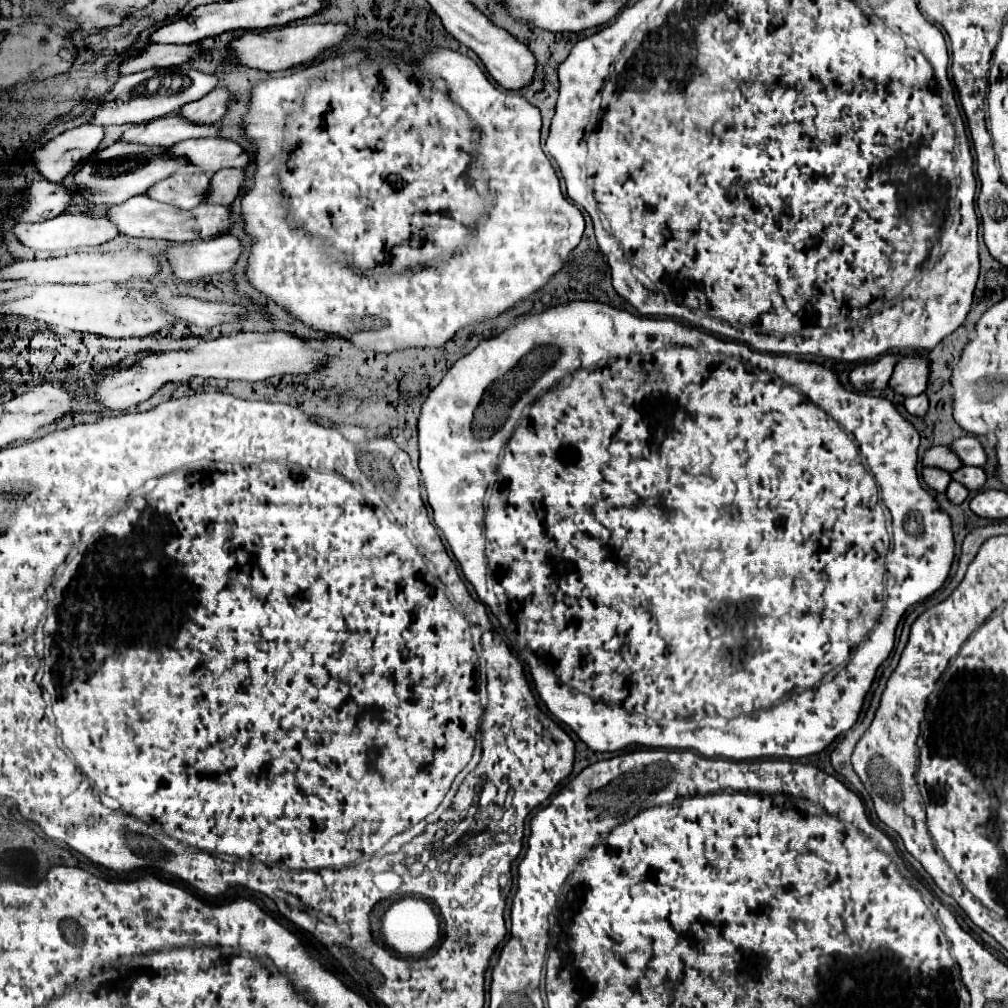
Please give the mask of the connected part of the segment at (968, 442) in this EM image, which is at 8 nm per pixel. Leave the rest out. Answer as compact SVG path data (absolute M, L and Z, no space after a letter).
M966 435L966 437L960 437L956 441L950 443L950 449L952 453L958 455L958 459L964 463L964 465L972 465L972 467L982 467L986 463L986 453L984 449L980 447L978 439L972 437L972 435Z

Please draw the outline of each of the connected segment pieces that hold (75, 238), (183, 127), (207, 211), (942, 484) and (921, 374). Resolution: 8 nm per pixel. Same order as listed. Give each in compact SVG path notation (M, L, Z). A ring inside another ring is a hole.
M66 213L66 215L58 215L54 219L48 219L44 223L18 223L12 233L16 235L16 239L34 249L34 251L62 251L62 253L70 253L76 251L80 247L96 247L102 245L104 241L116 237L116 231L112 231L112 223L108 223L108 219L104 217L90 217L86 213Z
M166 115L160 119L152 119L148 123L132 125L126 133L122 133L120 141L142 143L142 145L164 149L190 137L214 137L218 135L218 129L220 129L218 125L192 127L192 123L184 123L184 119L176 119L176 115Z
M136 195L128 199L126 203L112 205L106 211L106 217L116 225L120 235L128 237L154 237L174 243L188 243L188 241L200 241L208 237L216 237L224 233L230 227L230 213L226 207L194 207L192 211L180 211L176 207L168 207L166 203L156 203L148 199L146 195Z
M924 467L922 477L924 477L924 483L930 489L938 491L938 493L944 493L946 487L948 487L948 483L952 481L952 477L950 477L948 471L940 471L940 469L934 469L934 467Z
M902 357L892 373L890 389L894 393L904 397L922 395L926 391L928 379L928 363L924 363L924 357Z

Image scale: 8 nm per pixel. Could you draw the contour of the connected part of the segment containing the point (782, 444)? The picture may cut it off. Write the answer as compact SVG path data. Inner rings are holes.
M570 301L570 303L566 303L566 305L558 305L558 307L552 307L552 309L548 309L548 311L544 311L544 313L540 313L540 315L530 315L530 317L526 317L526 319L524 319L524 321L522 321L522 323L518 323L518 325L514 325L514 327L510 327L510 329L506 329L506 331L504 331L504 333L500 333L500 335L496 335L496 337L492 337L492 339L486 339L486 341L482 341L482 343L480 343L480 345L478 345L478 347L476 347L476 349L474 349L474 351L472 351L472 353L468 353L468 355L464 355L464 357L462 357L462 359L458 359L458 361L456 361L456 363L454 363L454 367L452 367L452 369L450 369L450 371L448 371L448 373L446 373L446 375L444 375L444 379L442 379L442 381L440 381L440 385L438 385L438 387L436 387L436 389L432 389L432 391L430 391L430 395L428 395L428 399L426 399L426 401L424 401L424 405L422 405L422 413L420 413L420 419L418 419L418 437L420 437L420 471L422 471L422 475L424 475L424 483L426 483L426 491L428 491L428 503L430 503L430 505L432 505L432 509L434 509L434 521L436 521L436 525L438 525L438 529L440 529L440 531L442 531L442 533L444 533L444 537L446 537L446 541L448 541L448 545L450 545L450 549L452 549L452 553L454 553L454 557L456 557L456 559L458 559L458 561L460 561L460 567L462 567L462 571L464 571L464 577L466 577L466 579L468 579L468 581L470 581L470 583L472 583L472 585L474 585L474 589L476 589L476 593L480 593L480 595L478 595L478 598L479 598L479 600L480 600L480 601L481 601L481 602L482 602L482 603L483 603L483 604L484 604L484 605L486 605L486 606L487 606L487 607L488 607L488 608L489 608L489 609L492 609L492 611L494 611L494 615L496 615L496 617L498 617L498 621L500 621L500 625L502 625L502 629L504 629L504 635L506 635L506 637L508 637L508 641L512 641L512 647L514 647L514 649L516 649L516 651L518 651L518 655L520 655L520 659L522 659L522 661L526 661L526 663L528 663L528 667L530 667L530 675L532 675L532 679L534 679L534 687L536 687L536 691L538 691L538 695L540 695L540 699L542 699L542 701L544 701L544 703L546 703L546 707L548 707L548 711L550 711L550 713L552 713L552 715L554 715L554 717L556 717L556 719L560 719L560 721L562 721L562 723L566 723L566 725L568 725L568 727L570 727L570 729L572 729L572 731L574 731L574 733L576 733L576 735L578 735L578 737L580 737L580 739L582 739L582 741L584 741L584 743L586 743L586 745L588 745L588 747L590 747L590 749L592 749L592 751L610 751L610 753L612 753L612 751L622 751L622 749L626 749L626 747L630 747L630 745L640 745L640 747L654 747L654 749L690 749L690 751L696 751L696 753L700 753L700 755L704 755L704 757L724 757L724 759L736 759L736 761L742 761L742 759L758 759L758 757L790 757L790 759L798 759L798 757L806 757L806 755L814 755L814 753L820 753L820 751L822 751L822 749L826 749L826 747L828 747L828 745L830 745L830 743L832 743L832 741L834 741L834 739L836 739L836 737L838 737L838 735L840 735L840 733L844 733L844 731L848 731L848 729L850 729L850 727L852 727L852 725L854 725L854 723L856 723L856 719L858 719L858 713L860 713L860 709L862 709L862 703L864 703L864 697L866 697L866 693L868 693L868 689L870 689L870 685L872 685L872 681L874 681L874 675L876 675L876 669L878 669L878 667L880 667L880 665L882 665L882 661L886 661L886 657L888 657L888 655L890 655L890 651L892 651L892 647L894 647L894 633L896 633L896 625L898 625L898 621L900 621L900 617L902 617L902 615L904 615L904 611L906 611L906 609L908 609L908 607L910 607L910 605L914 605L914 603L920 603L920 601L924 601L924 599L926 599L926 597L930 597L930 595L932 595L932 593L934 593L934 591L938 591L938 589L940 589L940 587L942 587L942 585L944 585L944 581L946 581L946 577L948 577L948 573L950 573L950 565L952 565L952 559L954 559L954 539L952 539L952 525L950 525L950 517L948 517L948 515L946 515L946 513L944 513L944 511L942 511L942 509L940 509L940 507L938 507L938 505L936 505L936 501L934 501L934 499L932 499L932 495L930 495L930 493L928 493L928 491L924 491L924 489L922 489L922 485L920 485L920 481L918 481L918 475L916 475L916 451L918 451L918 443L920 443L920 435L918 435L918 431L916 431L916 429L914 429L914 425L912 425L912 423L908 423L908 421L906 421L906 419L904 419L904 417L902 417L902 415L900 415L900 413L898 413L898 411L896 411L896 407L894 407L894 405L892 405L892 403L890 403L890 401L886 401L886 399L880 399L880 397L868 397L868 395L860 395L860 393L854 393L854 391L846 391L846 389L844 389L844 387L842 387L842 385L840 385L840 383L838 383L838 377L836 377L836 375L834 375L834 373L832 373L832 371L828 371L828 369L826 369L826 367L822 367L822 365L816 365L816 363L806 363L806 361L798 361L798 359L796 359L796 357L788 357L788 355L764 355L764 353L758 353L758 351L752 351L752 349L750 349L750 347L746 347L746 345L742 345L742 343L736 343L736 341L724 341L724 339L720 339L720 337L714 337L714 335L708 335L708 333L704 333L704 331L696 331L696 327L684 327L684 325L682 325L682 323L676 323L676 321L672 321L672 319L646 319L646 317L634 317L634 315L632 315L632 313L628 313L628 311L622 311L622 309L614 309L614 307L610 307L610 305L604 305L604 303L598 303L598 301ZM488 487L492 487L492 495L490 495L490 499L488 499L488 507L486 507L486 509L488 509L488 515L486 515L486 509L484 509L484 503L482 503L482 501L484 501L484 493L486 493L486 491L488 491ZM928 525L938 525L938 527L940 527L940 529L938 529L938 531L926 531L926 527L928 527ZM891 547L892 547L892 555L890 555L890 559L892 559L892 563L888 563L888 571L886 571L886 556L887 556L887 555L886 555L886 553L887 553L887 554L888 554L888 553L889 553L889 551L890 551L890 550L891 550ZM842 649L846 649L846 651L848 651L848 653L850 653L850 651L854 651L854 649L856 649L856 655L852 655L852 659L848 659L848 655L838 655L838 653L842 653Z

